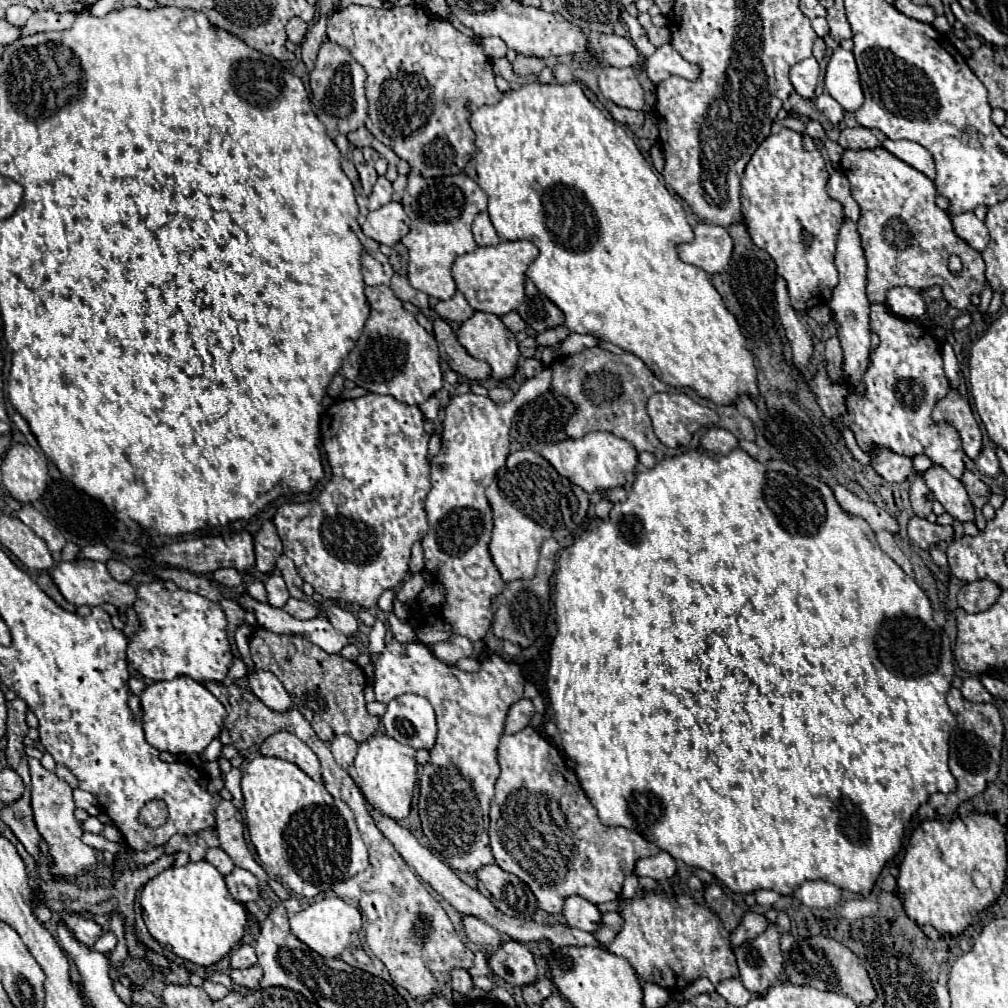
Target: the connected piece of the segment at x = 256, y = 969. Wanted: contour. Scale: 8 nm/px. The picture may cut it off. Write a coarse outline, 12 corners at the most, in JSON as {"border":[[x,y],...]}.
{"border":[[252,966],[246,970],[232,970],[234,982],[258,988],[262,968]]}

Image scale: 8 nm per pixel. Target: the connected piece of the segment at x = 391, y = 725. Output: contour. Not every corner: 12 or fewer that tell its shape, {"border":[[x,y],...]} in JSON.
{"border":[[402,694],[382,716],[386,734],[430,750],[436,716],[418,694]]}

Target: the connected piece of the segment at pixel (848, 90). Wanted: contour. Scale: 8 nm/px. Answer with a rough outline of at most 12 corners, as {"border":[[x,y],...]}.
{"border":[[838,46],[826,68],[828,94],[848,112],[862,102],[854,54]]}

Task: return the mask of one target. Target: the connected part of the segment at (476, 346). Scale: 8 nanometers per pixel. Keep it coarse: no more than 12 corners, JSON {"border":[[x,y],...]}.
{"border":[[474,312],[458,340],[506,382],[518,342],[498,316]]}

